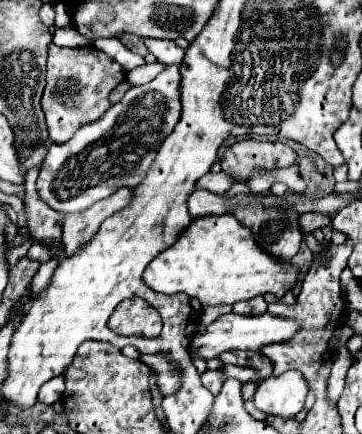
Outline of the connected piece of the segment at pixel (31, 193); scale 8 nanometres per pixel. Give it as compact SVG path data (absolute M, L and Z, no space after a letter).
M40 167L30 169L25 178L26 216L28 216L28 232L34 240L44 240L52 244L62 238L62 214L48 208L36 194L35 183Z

